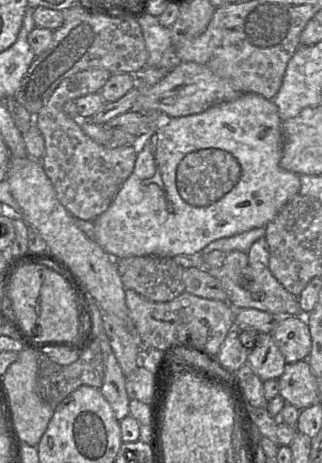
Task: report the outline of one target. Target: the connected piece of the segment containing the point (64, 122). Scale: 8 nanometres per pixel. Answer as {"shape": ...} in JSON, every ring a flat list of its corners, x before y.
{"shape":[[91,68,68,76,57,86,34,118,45,141,41,160,44,171,51,180,60,203,75,218,85,221,94,221,107,210,132,173,138,153,132,145,111,149,96,143,84,133,79,118,65,114,63,105,68,100,99,92,111,75,105,69]]}

